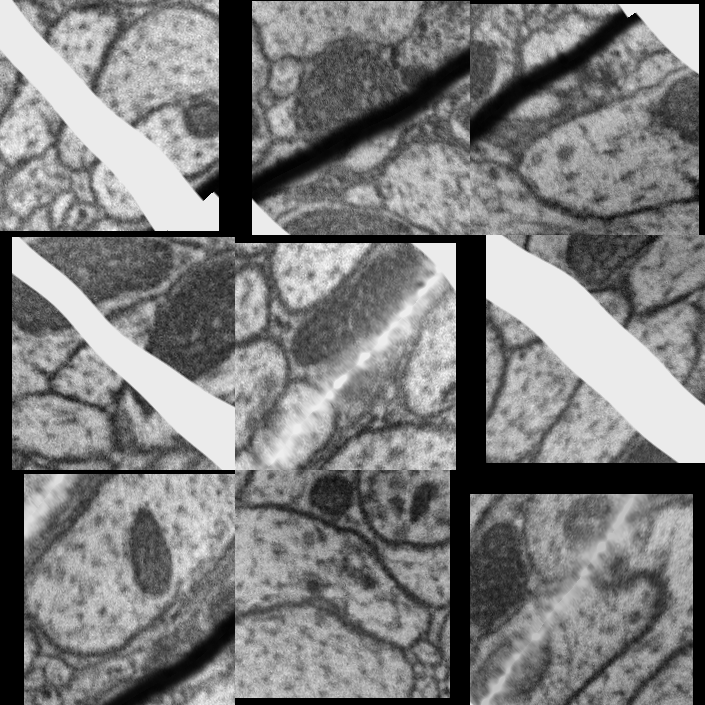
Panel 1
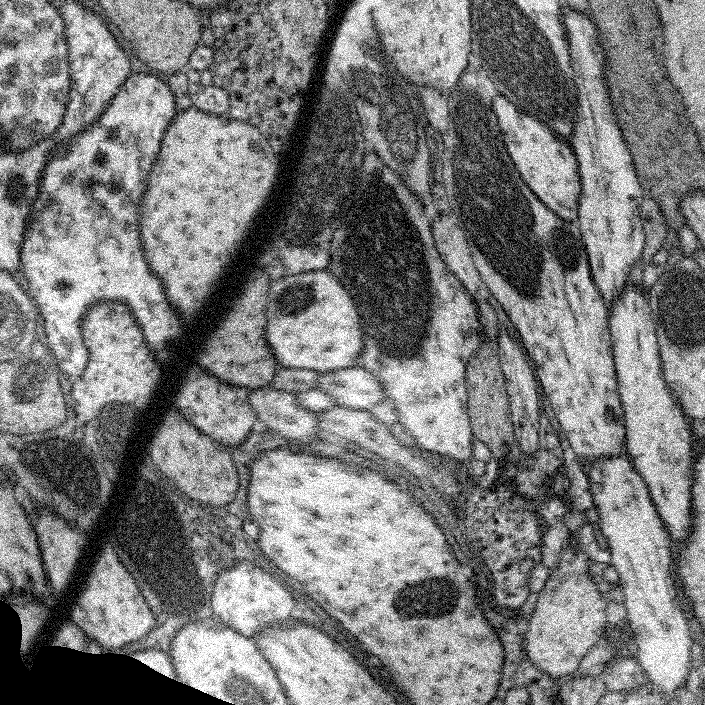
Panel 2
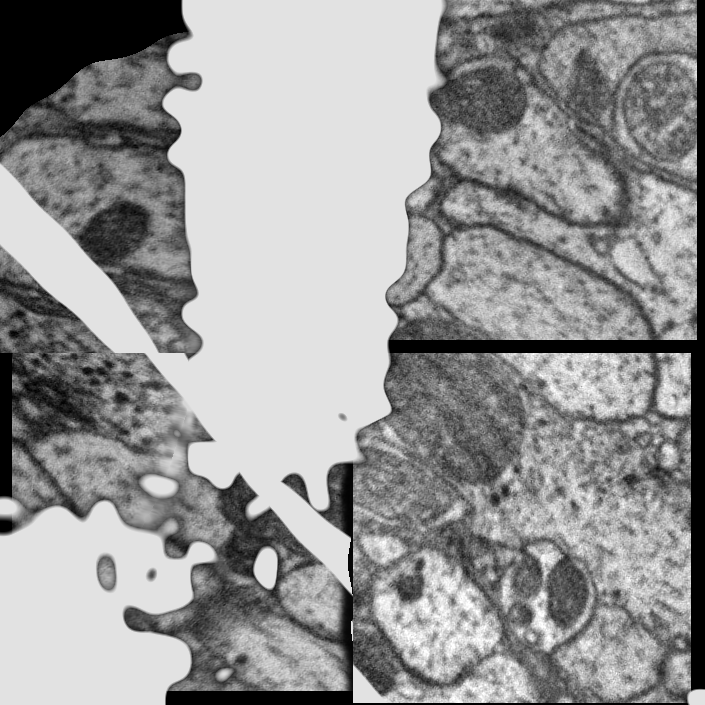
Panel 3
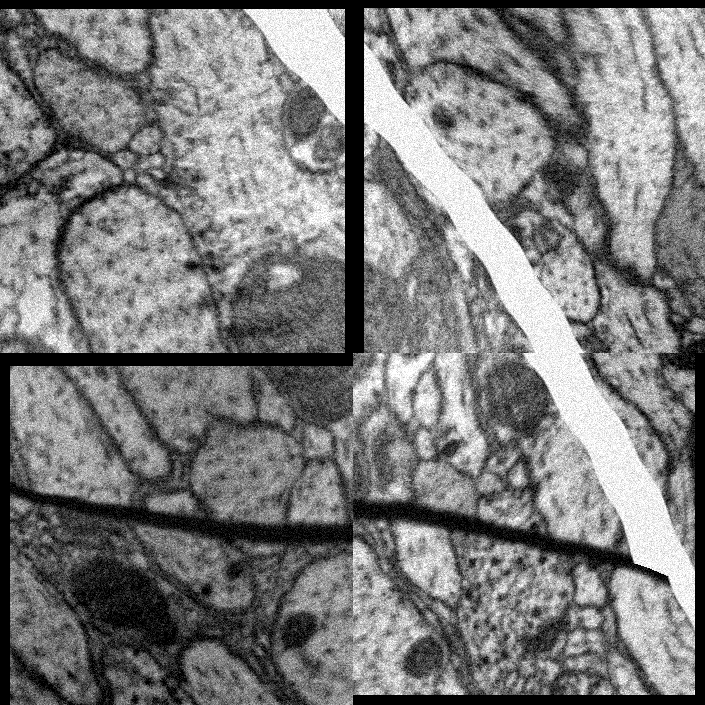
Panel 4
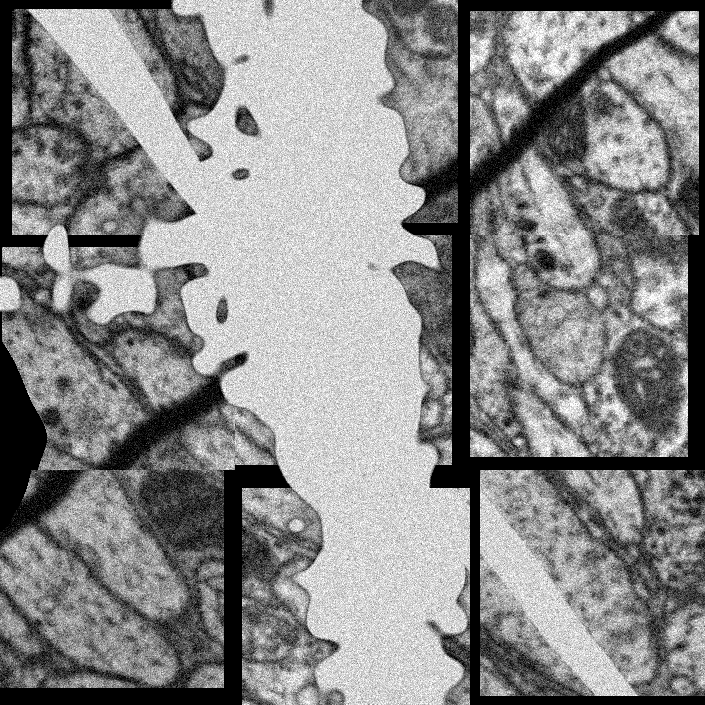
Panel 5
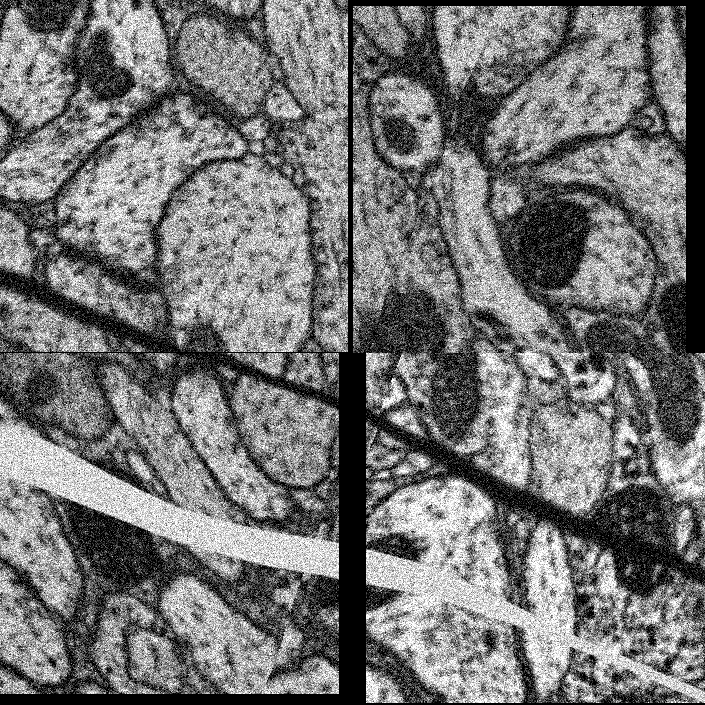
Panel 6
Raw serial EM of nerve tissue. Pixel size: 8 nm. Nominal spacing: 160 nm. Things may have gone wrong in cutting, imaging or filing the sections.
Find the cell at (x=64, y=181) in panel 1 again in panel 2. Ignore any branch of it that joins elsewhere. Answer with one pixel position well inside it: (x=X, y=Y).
(x=274, y=406)

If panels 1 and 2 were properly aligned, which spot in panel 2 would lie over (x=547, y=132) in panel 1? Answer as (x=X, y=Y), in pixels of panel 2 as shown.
(x=543, y=401)

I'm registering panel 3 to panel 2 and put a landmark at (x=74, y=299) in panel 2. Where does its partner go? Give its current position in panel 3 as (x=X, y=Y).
(x=623, y=191)

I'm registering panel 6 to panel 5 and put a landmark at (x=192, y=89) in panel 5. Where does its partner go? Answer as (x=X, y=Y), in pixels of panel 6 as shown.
(x=194, y=112)

